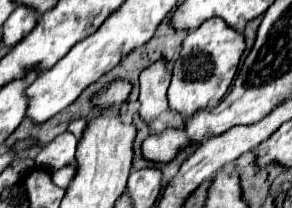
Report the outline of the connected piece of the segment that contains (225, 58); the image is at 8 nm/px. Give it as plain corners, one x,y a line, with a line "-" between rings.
214,17
202,23
196,31
190,31
182,43
182,51
172,69
172,83
168,89
170,107
176,109
182,117
218,105
226,95
232,79
238,71
240,57
244,53
244,35
228,27
222,19

